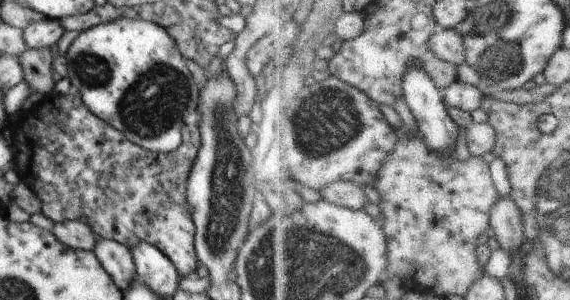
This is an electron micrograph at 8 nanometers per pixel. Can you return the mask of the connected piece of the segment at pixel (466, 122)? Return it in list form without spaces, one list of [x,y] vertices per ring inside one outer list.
[[[449,107],[449,113],[460,128],[468,129],[467,146],[473,156],[493,154],[497,147],[497,130],[492,123],[478,124],[469,112]]]

